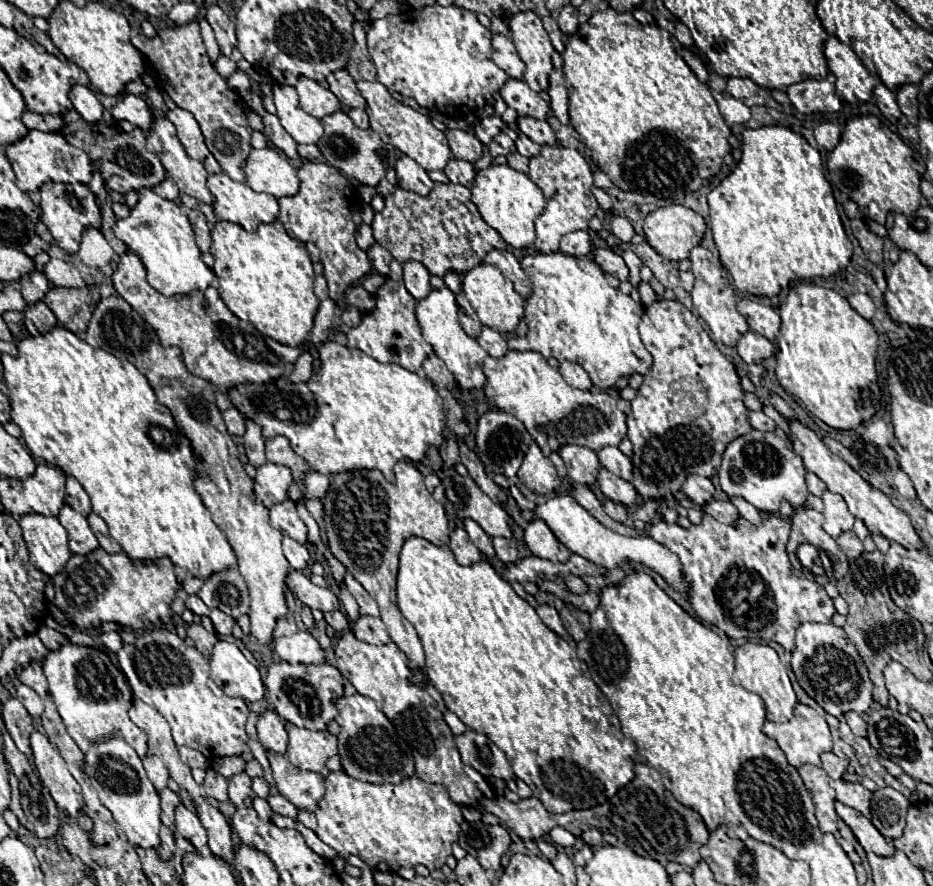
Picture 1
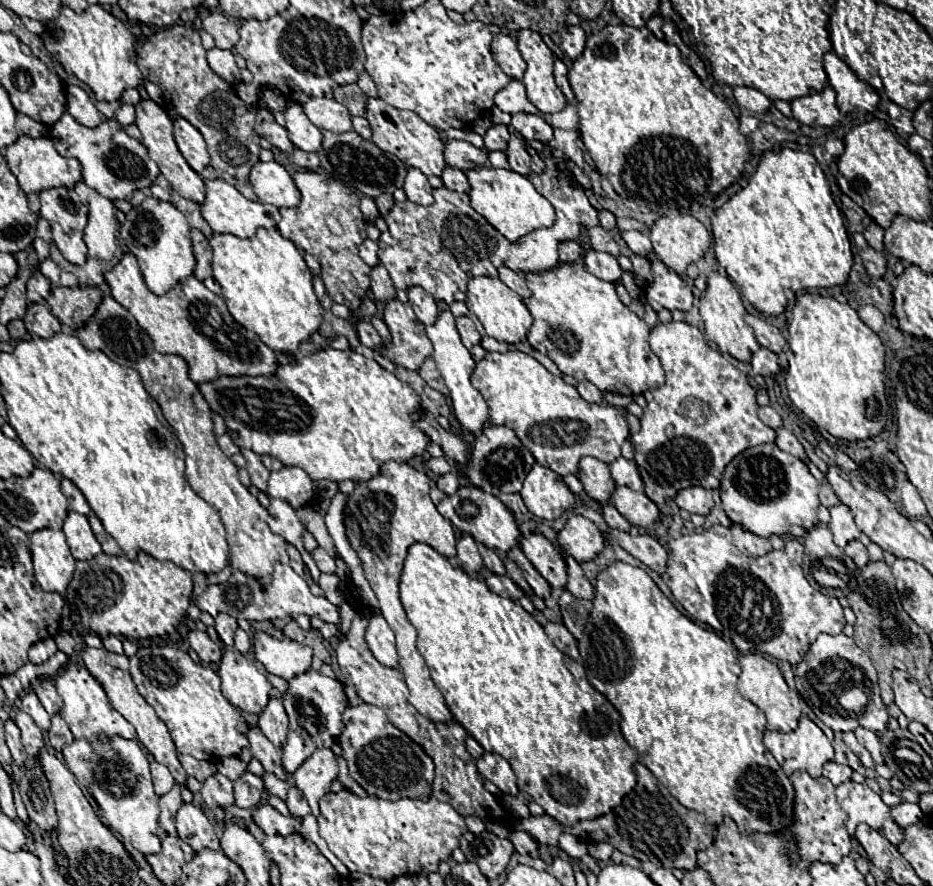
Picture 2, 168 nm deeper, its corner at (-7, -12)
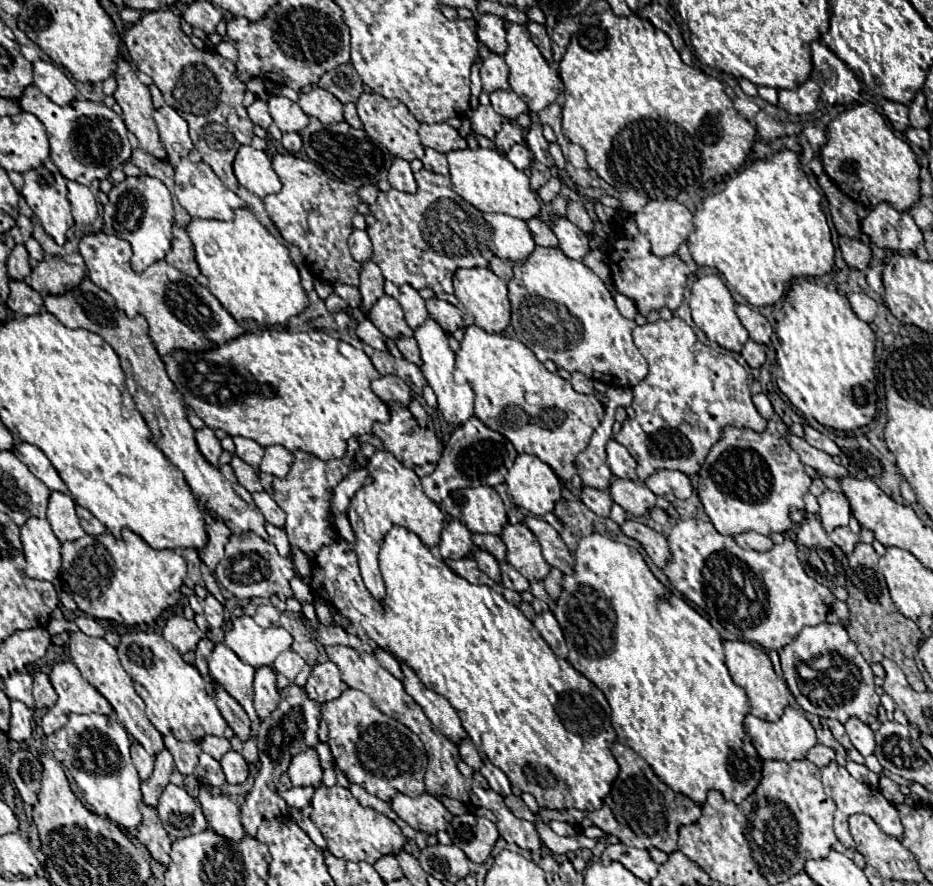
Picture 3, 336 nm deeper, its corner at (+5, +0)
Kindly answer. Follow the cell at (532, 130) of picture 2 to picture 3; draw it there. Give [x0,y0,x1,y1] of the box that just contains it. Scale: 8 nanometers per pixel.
[489,90,527,120]

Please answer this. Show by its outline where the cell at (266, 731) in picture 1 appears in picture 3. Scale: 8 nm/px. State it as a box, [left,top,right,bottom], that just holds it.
[253,666,279,720]

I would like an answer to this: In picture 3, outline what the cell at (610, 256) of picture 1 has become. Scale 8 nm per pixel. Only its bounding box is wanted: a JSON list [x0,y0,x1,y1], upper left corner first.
[553,218,591,260]

